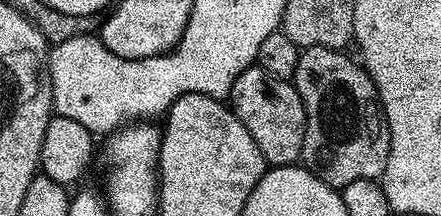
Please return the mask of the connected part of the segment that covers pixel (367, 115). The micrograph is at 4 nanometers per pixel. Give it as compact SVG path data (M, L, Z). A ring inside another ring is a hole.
M309 47L299 54L293 84L301 95L307 116L302 164L336 191L342 191L357 179L373 181L382 178L389 159L389 123L379 104L379 92L362 64L337 49Z

